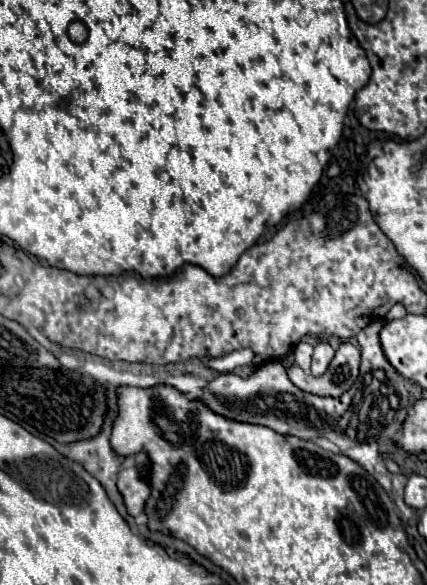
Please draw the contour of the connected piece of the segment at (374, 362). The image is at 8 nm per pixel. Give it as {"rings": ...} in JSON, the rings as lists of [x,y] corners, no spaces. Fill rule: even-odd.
{"rings":[[[376,320],[358,332],[356,338],[362,350],[360,376],[356,384],[338,398],[308,396],[290,382],[286,368],[280,362],[266,362],[250,378],[240,378],[236,374],[220,374],[216,380],[206,384],[204,396],[200,400],[216,414],[222,414],[238,422],[268,426],[284,436],[294,434],[304,440],[326,436],[342,452],[356,446],[356,442],[370,444],[372,430],[374,442],[376,436],[394,438],[408,416],[410,394],[406,390],[406,378],[400,376],[400,372],[396,372],[396,368],[392,368],[392,364],[388,364],[388,360],[384,358],[384,350],[380,348],[382,326],[384,324]]]}

